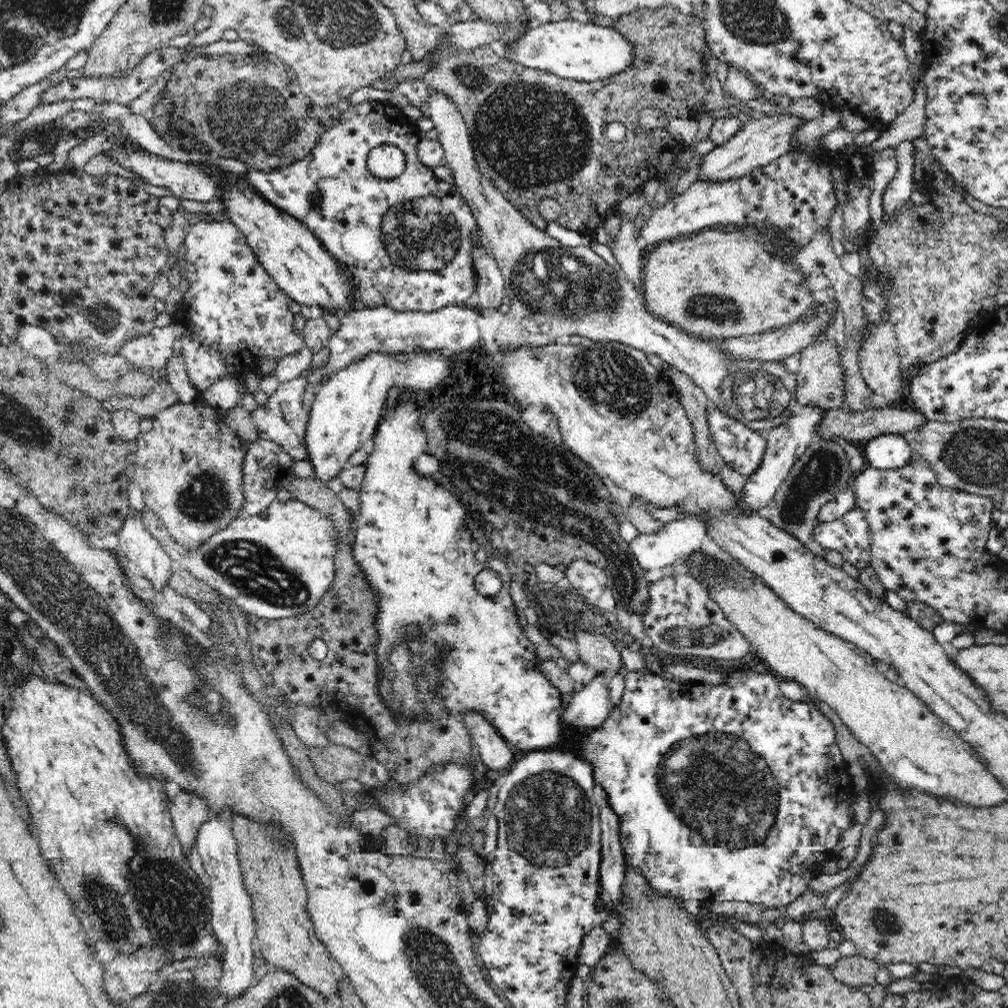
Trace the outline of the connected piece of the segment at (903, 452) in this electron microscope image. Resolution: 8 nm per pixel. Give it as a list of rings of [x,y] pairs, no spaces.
[[[886,433],[871,438],[864,457],[872,467],[882,470],[901,469],[913,461],[910,445],[902,434]]]

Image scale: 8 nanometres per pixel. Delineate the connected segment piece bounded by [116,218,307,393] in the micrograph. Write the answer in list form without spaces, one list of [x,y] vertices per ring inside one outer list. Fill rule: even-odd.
[[[226,218],[223,221],[202,220],[191,228],[184,243],[190,287],[183,293],[181,307],[172,315],[172,322],[130,337],[116,348],[116,356],[122,356],[128,364],[156,370],[162,376],[167,376],[170,361],[180,359],[186,367],[191,386],[201,393],[226,377],[236,378],[259,371],[273,373],[277,362],[307,347],[301,332],[296,330],[294,314],[288,307],[289,296],[266,273],[234,224]]]

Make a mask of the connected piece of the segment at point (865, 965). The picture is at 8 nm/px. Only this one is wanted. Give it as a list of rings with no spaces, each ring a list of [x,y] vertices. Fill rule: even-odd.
[[[855,954],[840,959],[832,967],[834,976],[844,984],[851,987],[876,984],[876,971],[880,964],[867,959],[864,955]]]

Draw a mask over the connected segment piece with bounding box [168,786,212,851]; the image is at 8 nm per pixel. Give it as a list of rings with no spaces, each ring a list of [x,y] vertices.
[[[180,786],[180,791],[168,799],[168,810],[183,849],[188,851],[195,844],[199,826],[212,814],[209,800],[201,792]]]

